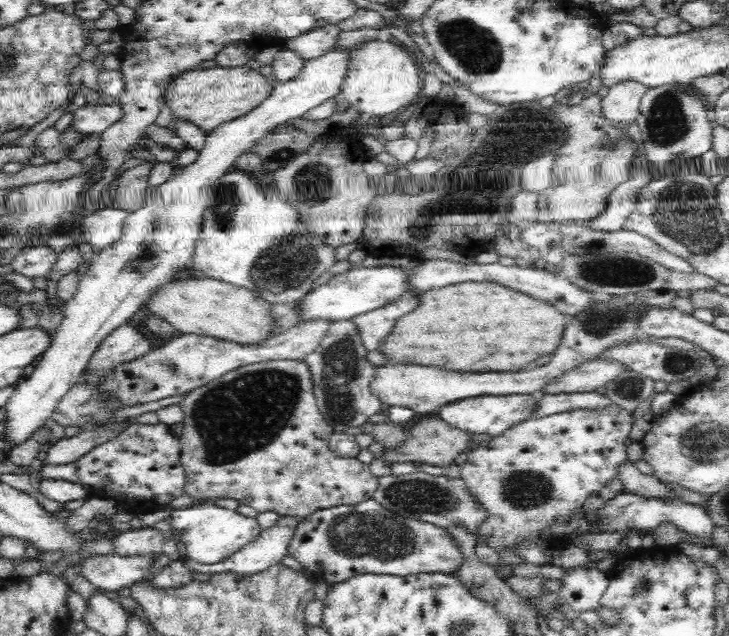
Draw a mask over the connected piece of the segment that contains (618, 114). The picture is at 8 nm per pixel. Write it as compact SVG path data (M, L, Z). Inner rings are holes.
M621 80L612 84L606 98L602 98L602 112L616 127L626 128L638 120L640 104L649 90L636 80Z

